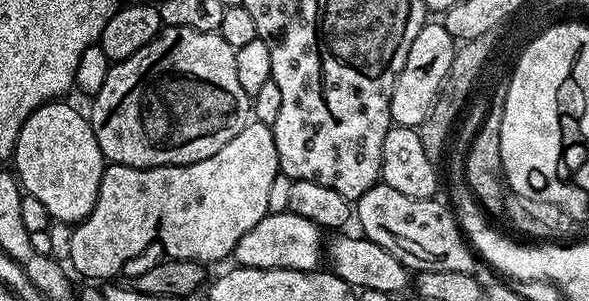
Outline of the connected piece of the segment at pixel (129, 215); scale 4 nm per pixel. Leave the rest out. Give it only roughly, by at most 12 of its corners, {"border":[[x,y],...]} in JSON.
{"border":[[252,120],[185,166],[108,164],[68,258],[231,259],[280,173]]}

